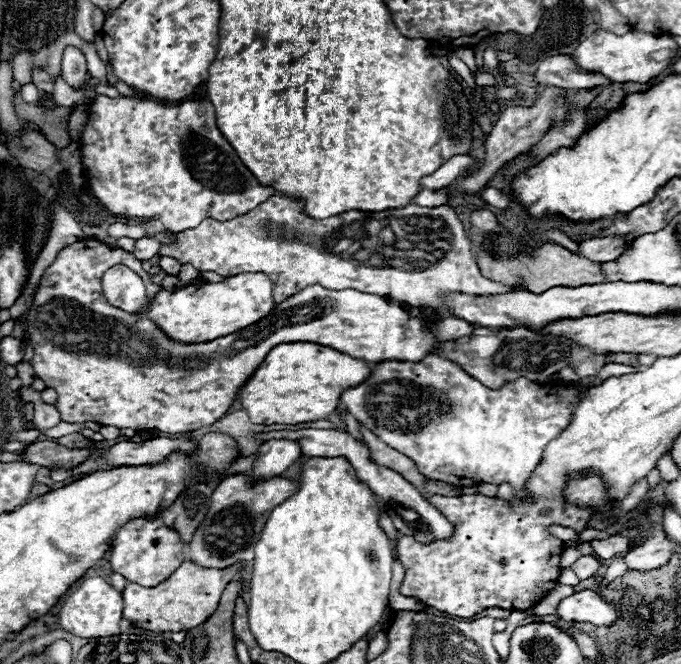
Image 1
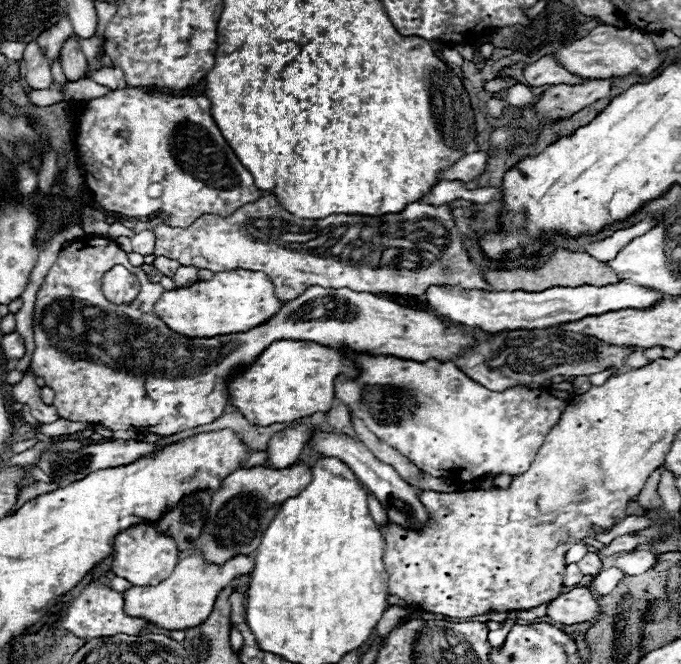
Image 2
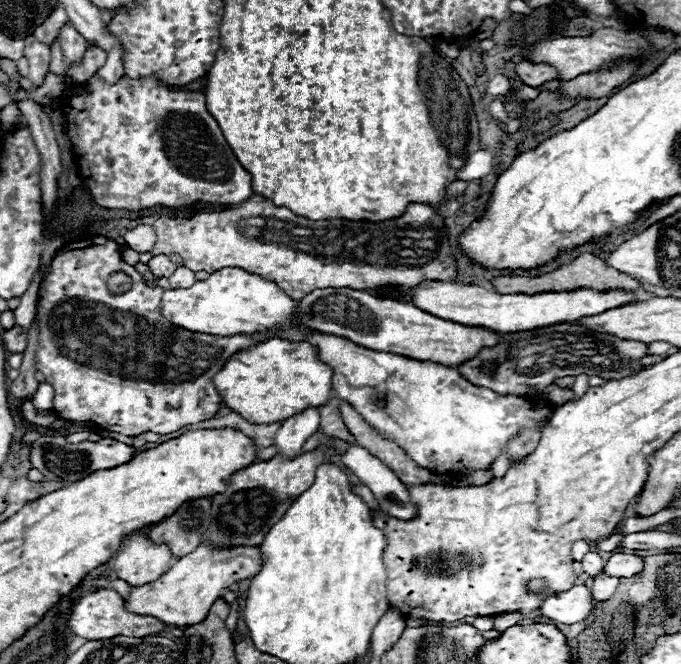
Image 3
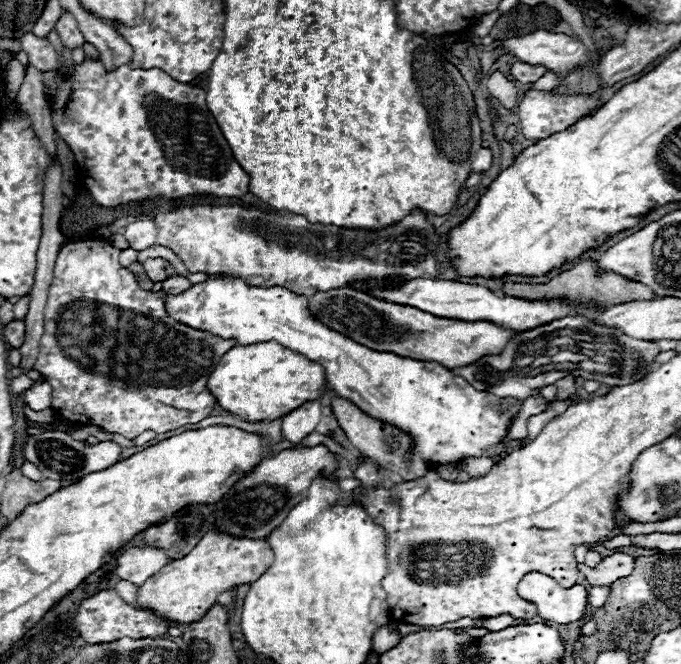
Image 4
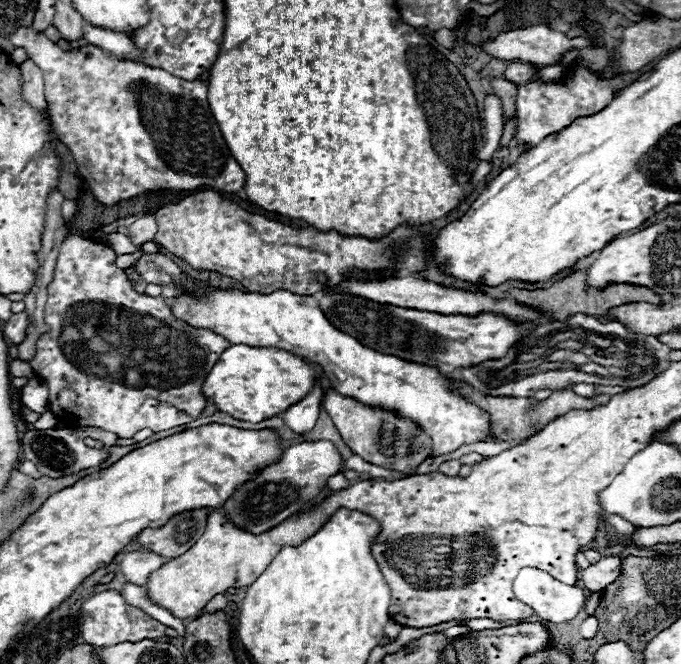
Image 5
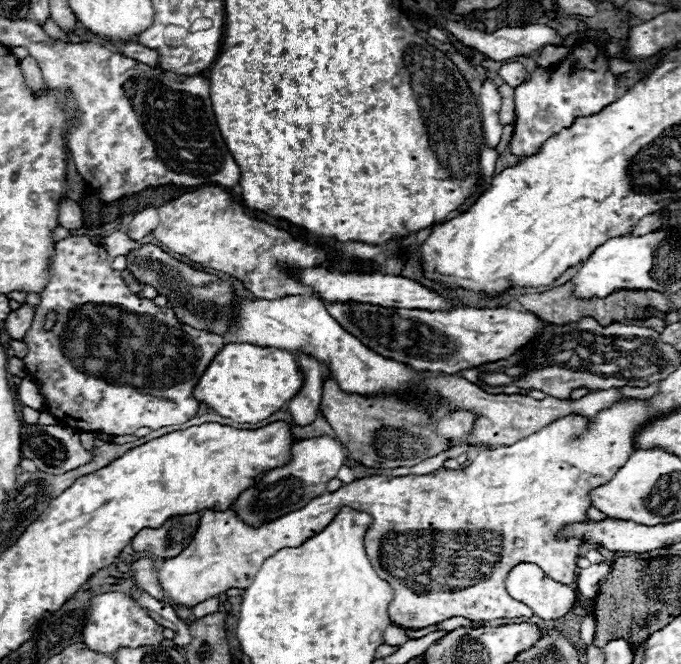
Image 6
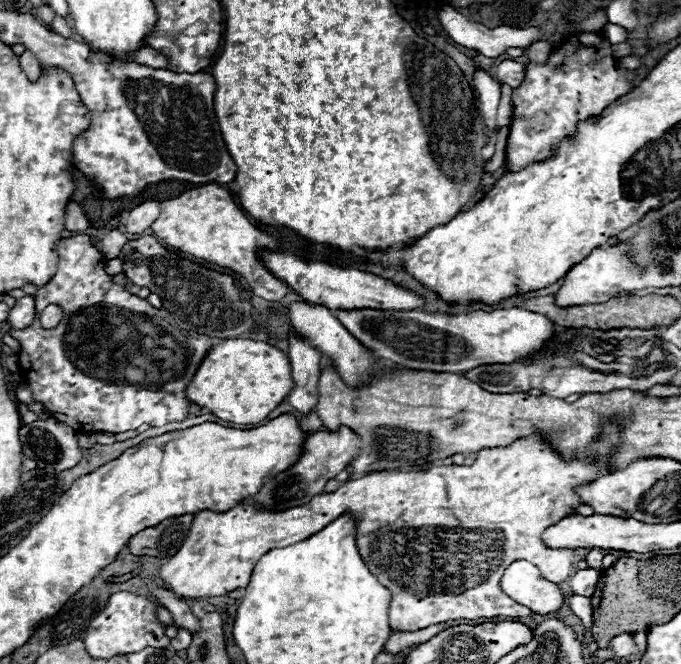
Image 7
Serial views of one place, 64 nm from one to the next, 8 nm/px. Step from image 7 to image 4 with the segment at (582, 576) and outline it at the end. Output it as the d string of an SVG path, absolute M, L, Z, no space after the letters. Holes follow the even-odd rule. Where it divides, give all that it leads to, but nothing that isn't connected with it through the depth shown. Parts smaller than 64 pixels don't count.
M616 552L612 556L602 558L602 562L596 568L588 568L585 564L578 564L577 568L580 572L584 572L586 582L590 586L604 586L604 584L608 586L618 578L624 578L624 566L628 572L632 572L634 560L630 556L624 558L624 552Z

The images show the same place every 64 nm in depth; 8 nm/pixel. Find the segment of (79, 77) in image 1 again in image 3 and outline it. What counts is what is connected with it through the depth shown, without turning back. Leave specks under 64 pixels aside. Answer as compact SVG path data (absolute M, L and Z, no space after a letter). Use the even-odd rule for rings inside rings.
M68 22L60 32L60 48L64 52L64 62L70 66L72 62L80 64L82 56L86 52L86 40L74 30L74 26Z

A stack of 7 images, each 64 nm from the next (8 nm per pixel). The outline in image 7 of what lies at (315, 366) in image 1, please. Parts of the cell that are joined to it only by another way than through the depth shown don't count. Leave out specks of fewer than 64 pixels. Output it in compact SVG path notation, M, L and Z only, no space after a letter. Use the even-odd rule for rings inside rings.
M236 338L216 344L208 352L196 376L188 384L186 396L222 420L236 424L256 424L264 420L290 394L292 388L294 380L290 358L282 350L266 342Z

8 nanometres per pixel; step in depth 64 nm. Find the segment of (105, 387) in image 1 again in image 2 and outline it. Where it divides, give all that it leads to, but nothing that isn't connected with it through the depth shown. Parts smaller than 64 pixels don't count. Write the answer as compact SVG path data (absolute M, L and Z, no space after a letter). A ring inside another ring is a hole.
M90 238L86 242L76 242L60 250L58 260L46 274L34 302L32 328L36 348L32 354L32 370L36 376L44 378L46 386L56 392L54 406L64 420L94 422L112 430L150 428L160 436L170 436L182 430L210 424L224 414L224 408L230 400L228 378L240 368L248 368L276 340L310 340L334 350L350 348L352 352L394 356L416 362L424 362L428 358L452 360L464 348L474 344L468 330L450 328L430 312L400 306L370 292L354 292L350 288L334 290L322 286L310 286L306 292L302 292L302 296L284 302L268 322L246 332L226 334L218 338L184 338L172 332L160 318L152 314L152 308L162 292L164 288L160 284L152 284L146 272L140 266L132 266L128 254L108 238ZM116 264L126 266L140 280L140 296L132 302L132 306L110 306L110 302L102 294L102 276Z

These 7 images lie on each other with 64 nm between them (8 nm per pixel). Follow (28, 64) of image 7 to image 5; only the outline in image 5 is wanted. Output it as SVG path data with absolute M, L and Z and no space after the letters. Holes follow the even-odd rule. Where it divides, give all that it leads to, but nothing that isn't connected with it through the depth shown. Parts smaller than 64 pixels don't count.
M26 60L20 66L20 74L22 74L22 96L24 100L34 106L36 110L46 110L48 104L44 100L44 76L42 70L32 62Z

